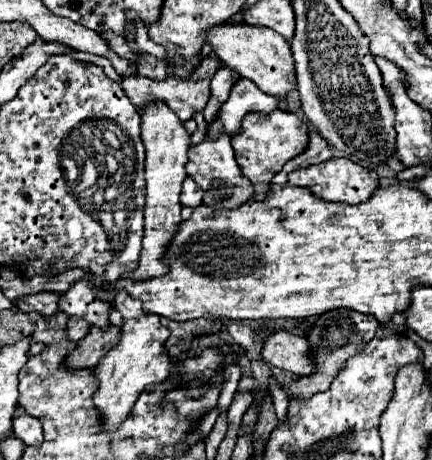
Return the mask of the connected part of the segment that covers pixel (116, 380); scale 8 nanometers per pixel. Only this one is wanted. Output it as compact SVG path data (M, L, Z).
M117 291L113 305L125 319L121 327L121 339L117 347L113 347L113 351L109 351L109 355L105 355L105 359L101 359L101 363L97 363L93 369L93 375L99 381L99 389L93 401L103 417L101 429L105 431L115 431L119 427L119 423L129 415L129 407L133 407L145 387L165 381L171 373L171 361L165 351L165 343L171 331L161 325L159 315L145 313L141 301L133 299L127 291Z

